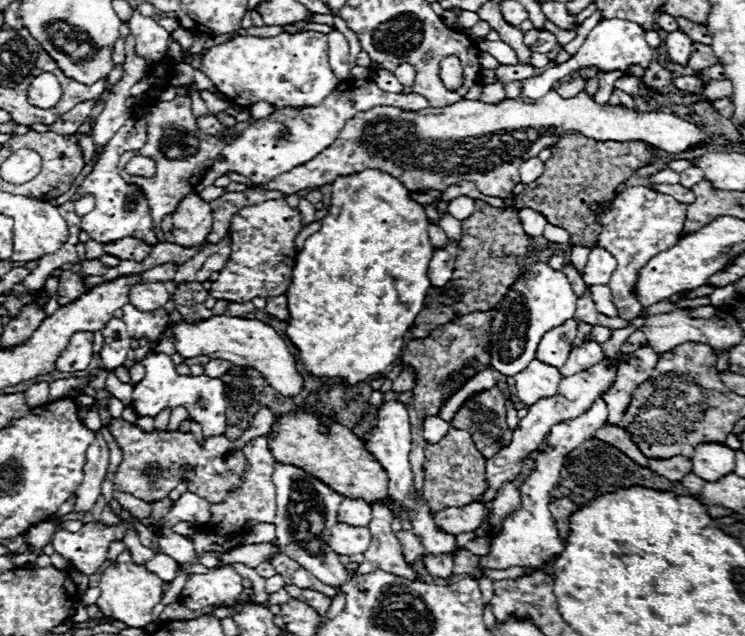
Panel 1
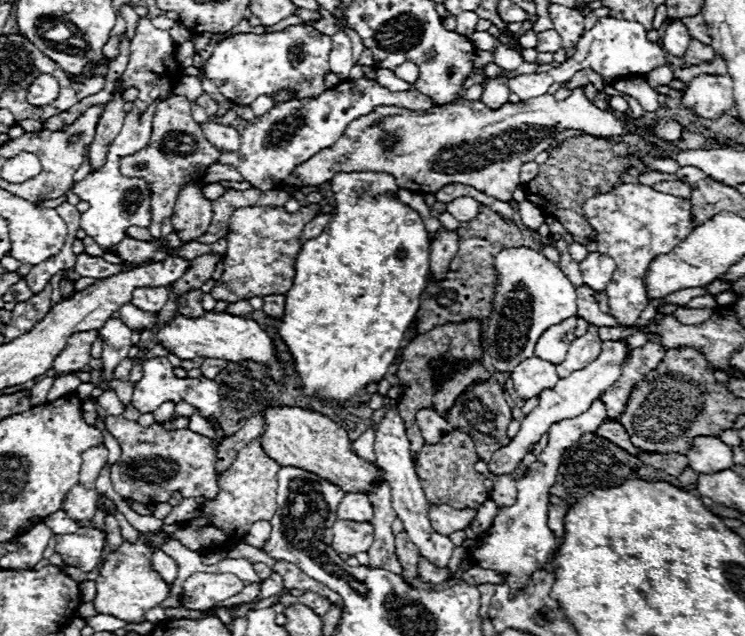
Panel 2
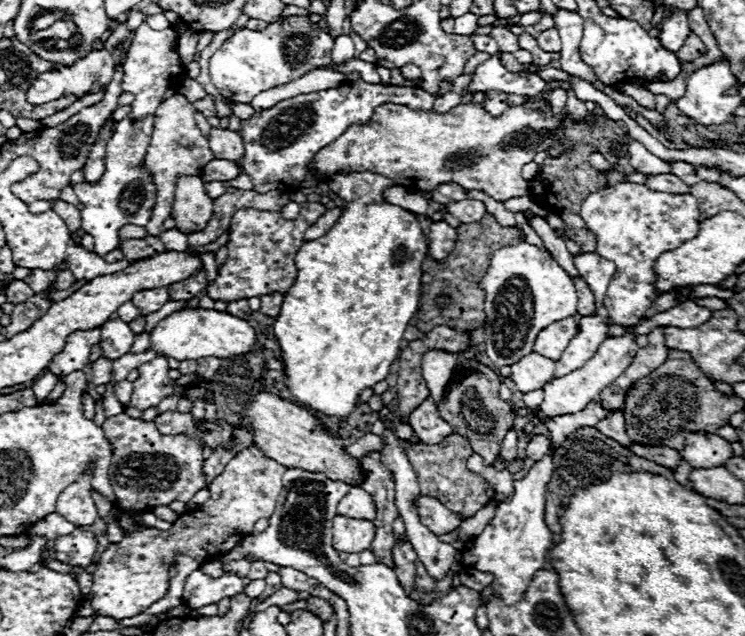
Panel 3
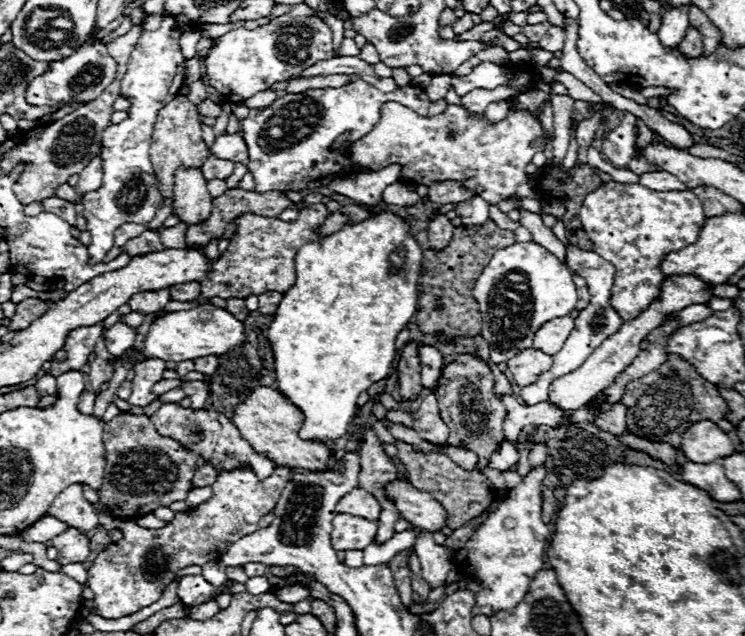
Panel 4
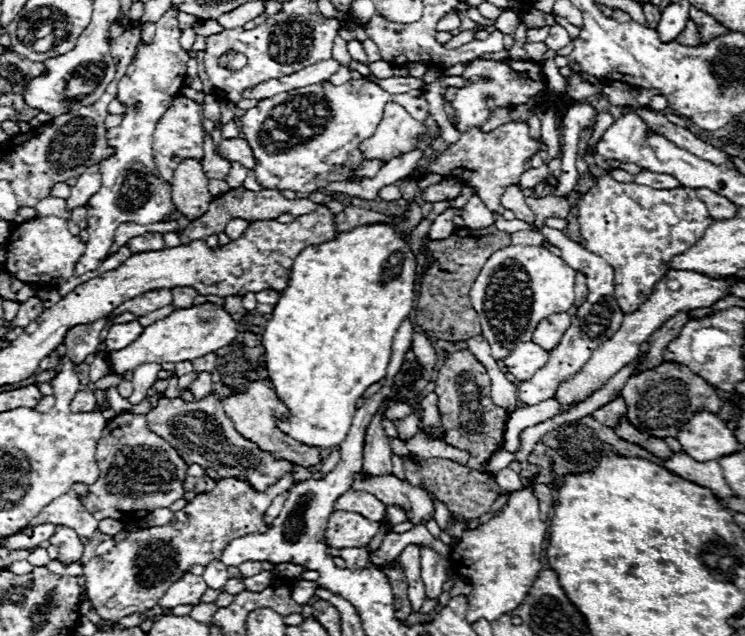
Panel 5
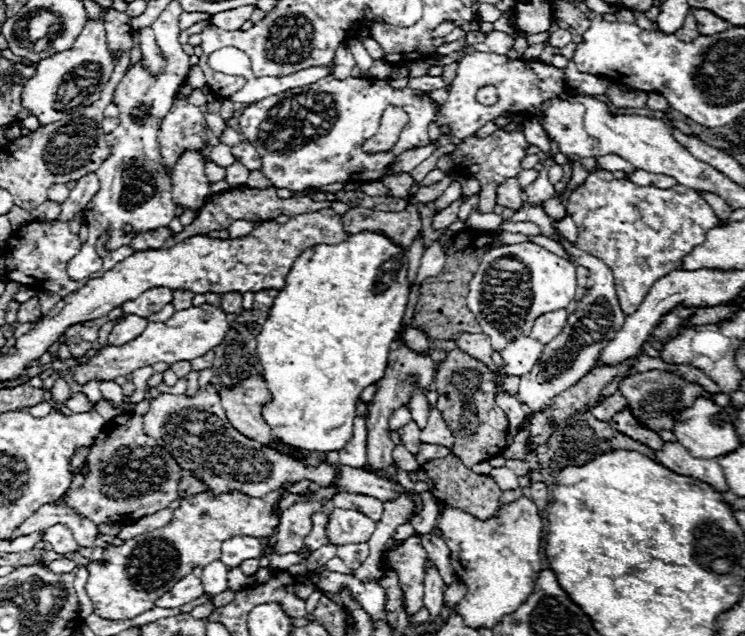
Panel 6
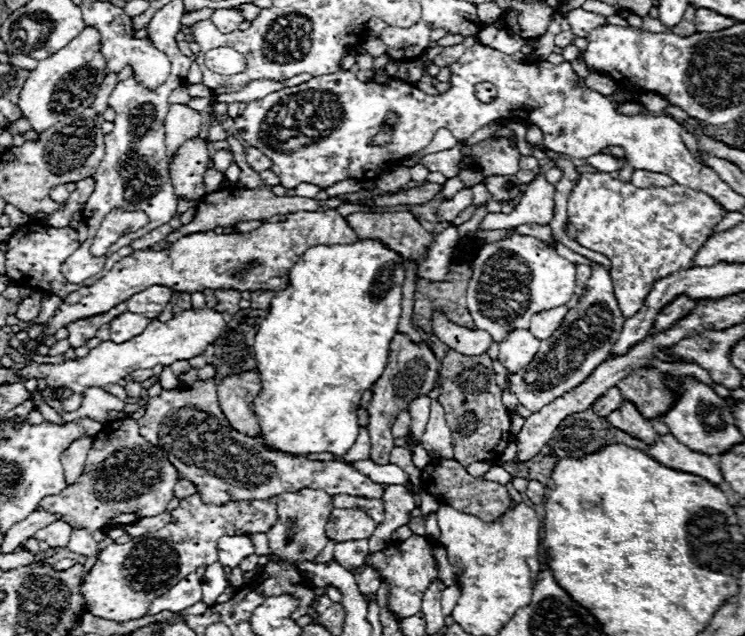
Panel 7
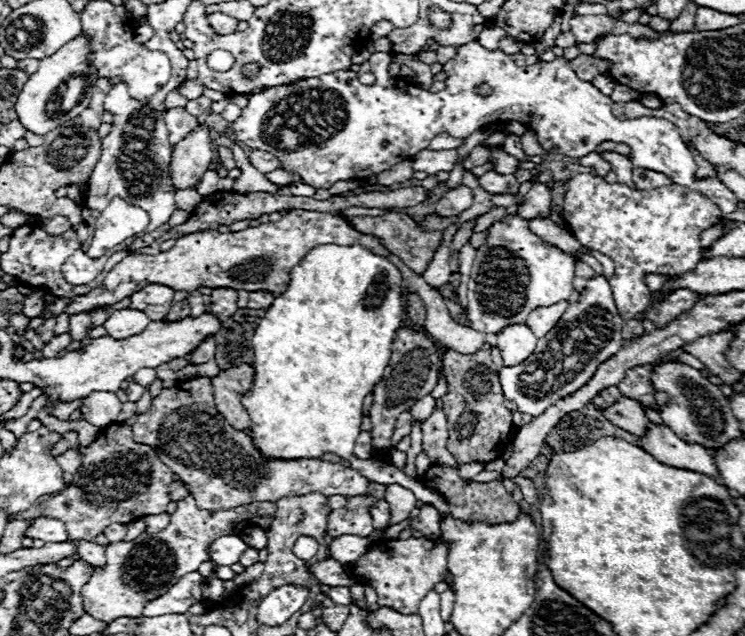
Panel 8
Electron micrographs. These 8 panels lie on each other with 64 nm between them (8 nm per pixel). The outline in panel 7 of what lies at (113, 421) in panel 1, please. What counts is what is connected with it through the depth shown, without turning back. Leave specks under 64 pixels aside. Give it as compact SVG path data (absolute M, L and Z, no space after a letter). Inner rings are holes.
M120 418L108 422L94 438L88 450L84 474L76 484L70 484L56 496L40 500L36 510L60 514L74 530L104 530L114 524L132 524L144 516L166 512L168 502L174 498L174 484L178 480L176 468L162 456L162 450L146 442L138 434L138 422Z

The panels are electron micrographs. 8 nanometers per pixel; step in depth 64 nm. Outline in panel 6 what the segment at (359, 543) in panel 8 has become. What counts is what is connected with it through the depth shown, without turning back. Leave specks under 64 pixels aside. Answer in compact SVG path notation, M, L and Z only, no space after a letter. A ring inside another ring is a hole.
M348 544L348 546L338 546L338 554L336 554L350 570L356 570L364 564L364 560L368 558L368 544Z

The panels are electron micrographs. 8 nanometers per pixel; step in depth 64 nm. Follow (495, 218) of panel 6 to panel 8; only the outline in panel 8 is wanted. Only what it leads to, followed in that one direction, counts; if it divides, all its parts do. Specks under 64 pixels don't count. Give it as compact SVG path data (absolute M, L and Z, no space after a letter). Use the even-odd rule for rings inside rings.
M534 184L532 190L526 194L526 204L518 206L518 212L526 220L534 218L548 218L550 216L550 202L552 196L544 184Z

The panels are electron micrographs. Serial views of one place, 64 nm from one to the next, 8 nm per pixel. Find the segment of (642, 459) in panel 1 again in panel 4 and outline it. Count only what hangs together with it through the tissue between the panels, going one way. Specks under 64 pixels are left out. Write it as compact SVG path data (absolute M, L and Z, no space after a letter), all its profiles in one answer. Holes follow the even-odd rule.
M622 402L612 404L608 410L604 410L596 416L594 424L598 424L598 428L602 428L602 430L614 432L616 436L622 434L626 430L626 406Z

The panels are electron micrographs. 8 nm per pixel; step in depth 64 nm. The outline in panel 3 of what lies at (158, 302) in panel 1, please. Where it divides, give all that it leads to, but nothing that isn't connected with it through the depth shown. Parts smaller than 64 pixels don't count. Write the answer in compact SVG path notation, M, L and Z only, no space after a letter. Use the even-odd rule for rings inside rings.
M158 288L154 292L136 292L132 296L132 304L142 312L142 314L150 314L160 310L166 302L170 300L170 294L166 288Z

